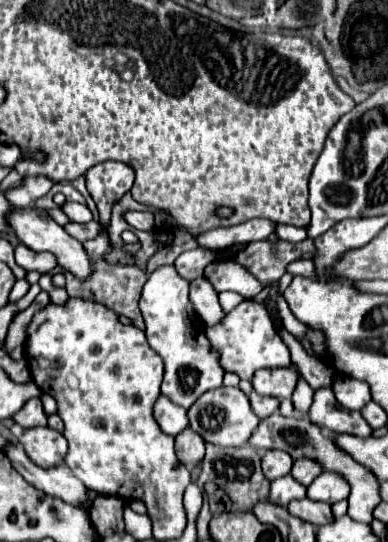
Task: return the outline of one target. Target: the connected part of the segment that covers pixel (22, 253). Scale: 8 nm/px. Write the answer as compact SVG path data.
M24 244L16 246L16 262L18 266L22 266L24 270L36 270L40 274L50 272L56 266L56 258L52 254L44 254L44 252L34 252L30 248L26 248Z

